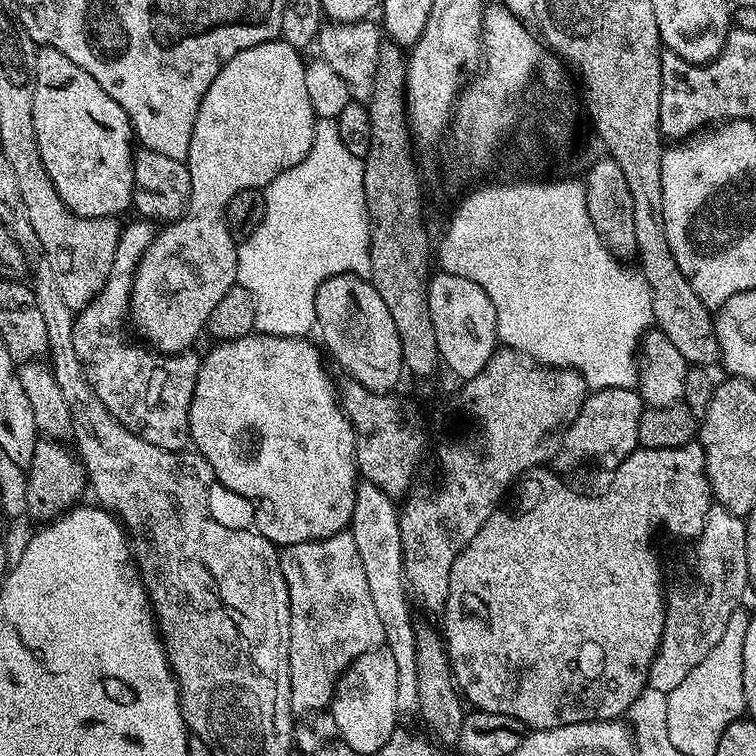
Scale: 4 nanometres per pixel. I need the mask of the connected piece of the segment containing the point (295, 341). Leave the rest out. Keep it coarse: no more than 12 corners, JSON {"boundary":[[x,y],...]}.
{"boundary":[[226,340],[190,444],[271,544],[345,531],[356,435],[321,349]]}

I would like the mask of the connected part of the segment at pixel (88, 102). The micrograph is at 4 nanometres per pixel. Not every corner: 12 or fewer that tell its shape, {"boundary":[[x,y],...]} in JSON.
{"boundary":[[36,50],[42,166],[69,210],[132,208],[130,118],[82,66]]}

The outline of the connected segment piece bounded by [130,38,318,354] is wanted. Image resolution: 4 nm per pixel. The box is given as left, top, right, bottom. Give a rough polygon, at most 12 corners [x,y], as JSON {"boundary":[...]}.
{"boundary":[[282,39],[218,70],[190,202],[136,267],[130,320],[179,354],[236,285],[226,206],[298,166],[317,114]]}

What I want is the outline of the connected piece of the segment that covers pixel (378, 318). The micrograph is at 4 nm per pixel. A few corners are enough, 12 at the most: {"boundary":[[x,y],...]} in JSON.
{"boundary":[[371,279],[316,291],[318,333],[345,373],[391,393],[402,342]]}

